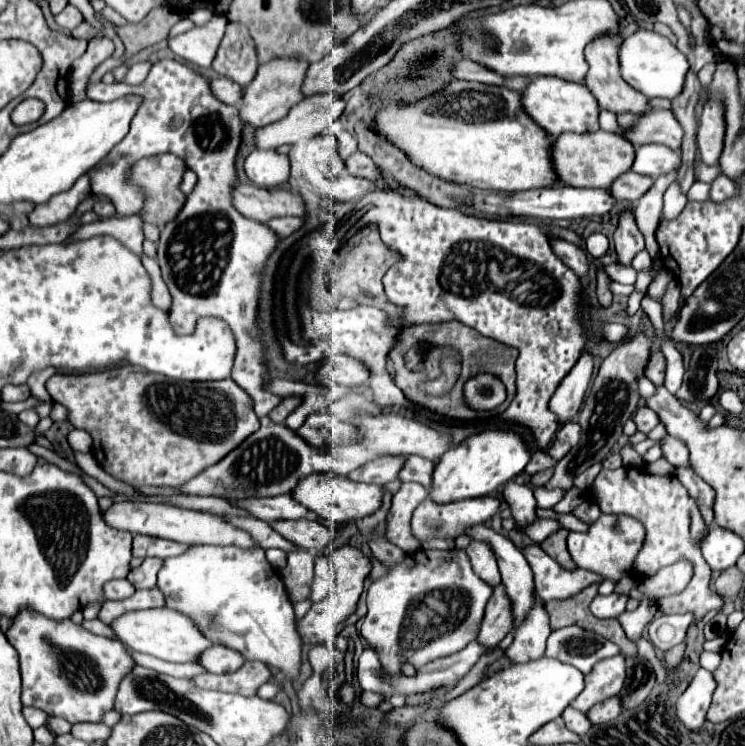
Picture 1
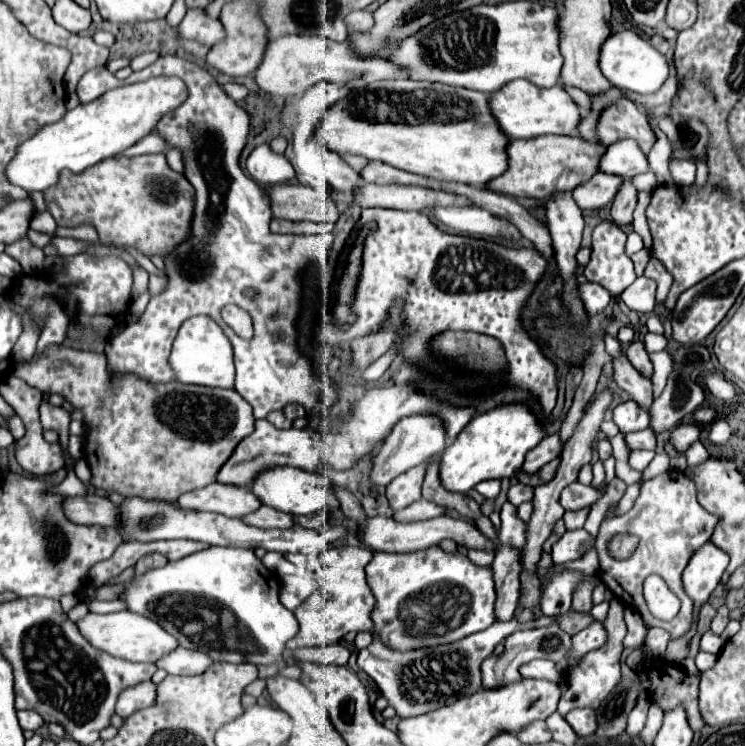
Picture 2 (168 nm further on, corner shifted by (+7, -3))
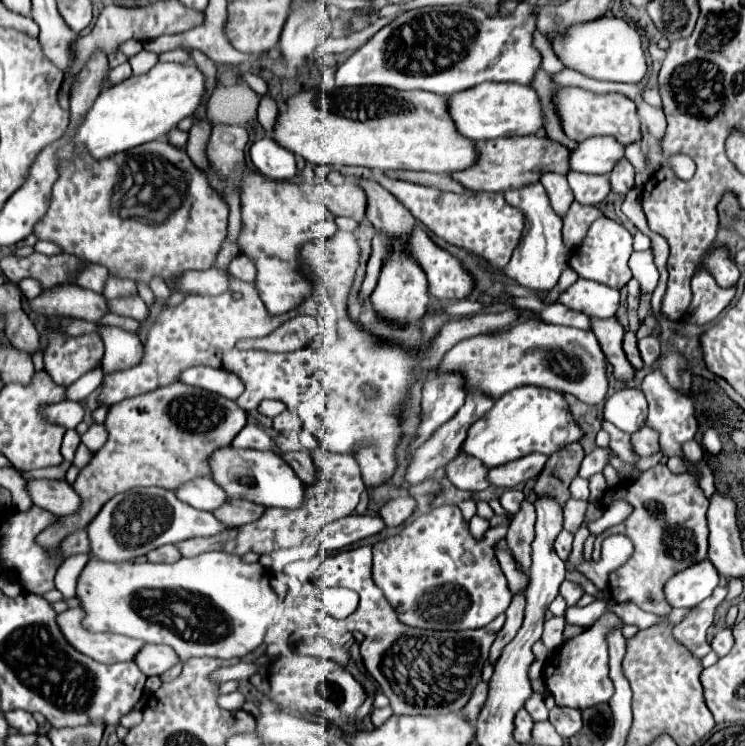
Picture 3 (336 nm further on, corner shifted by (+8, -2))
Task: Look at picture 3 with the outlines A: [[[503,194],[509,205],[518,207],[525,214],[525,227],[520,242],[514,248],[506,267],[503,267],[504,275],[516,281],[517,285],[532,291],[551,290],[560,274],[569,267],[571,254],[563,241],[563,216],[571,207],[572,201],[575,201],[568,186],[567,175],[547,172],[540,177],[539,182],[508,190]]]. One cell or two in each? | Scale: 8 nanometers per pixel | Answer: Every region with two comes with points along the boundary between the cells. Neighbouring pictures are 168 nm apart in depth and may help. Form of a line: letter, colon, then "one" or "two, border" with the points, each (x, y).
A: two, border (539, 181), (547, 193), (548, 202), (552, 209), (562, 218)

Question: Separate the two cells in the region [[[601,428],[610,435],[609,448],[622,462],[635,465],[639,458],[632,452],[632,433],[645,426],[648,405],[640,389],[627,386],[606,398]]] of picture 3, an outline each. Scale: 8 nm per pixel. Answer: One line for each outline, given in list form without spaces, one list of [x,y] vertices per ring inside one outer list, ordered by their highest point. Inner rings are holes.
[[[627,386],[606,398],[603,410],[604,420],[625,433],[635,433],[645,426],[648,405],[640,389]]]
[[[602,420],[601,428],[610,435],[609,448],[617,454],[622,462],[635,465],[639,461],[635,452],[632,452],[631,434],[621,431],[621,429],[616,428],[615,425],[606,420]]]

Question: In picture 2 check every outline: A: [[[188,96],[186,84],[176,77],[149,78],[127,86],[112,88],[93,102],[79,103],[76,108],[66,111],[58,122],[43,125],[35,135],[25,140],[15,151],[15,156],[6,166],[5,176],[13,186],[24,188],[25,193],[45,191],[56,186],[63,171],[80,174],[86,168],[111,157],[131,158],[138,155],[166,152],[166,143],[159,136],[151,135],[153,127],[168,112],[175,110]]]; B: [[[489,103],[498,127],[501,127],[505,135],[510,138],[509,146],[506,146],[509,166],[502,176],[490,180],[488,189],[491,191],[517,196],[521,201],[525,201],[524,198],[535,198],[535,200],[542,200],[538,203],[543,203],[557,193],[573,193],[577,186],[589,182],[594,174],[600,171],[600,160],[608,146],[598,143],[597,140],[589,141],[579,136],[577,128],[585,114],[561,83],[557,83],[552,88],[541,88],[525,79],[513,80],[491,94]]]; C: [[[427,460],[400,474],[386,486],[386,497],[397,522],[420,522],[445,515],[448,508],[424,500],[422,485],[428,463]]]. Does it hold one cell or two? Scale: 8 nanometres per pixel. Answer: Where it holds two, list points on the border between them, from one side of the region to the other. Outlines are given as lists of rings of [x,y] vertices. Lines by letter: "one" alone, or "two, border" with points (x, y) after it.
A: two, border (150, 133), (131, 145), (113, 156)
B: two, border (578, 136), (576, 134), (544, 134), (532, 138), (510, 139)
C: two, border (421, 498), (417, 498), (409, 505), (393, 512)

